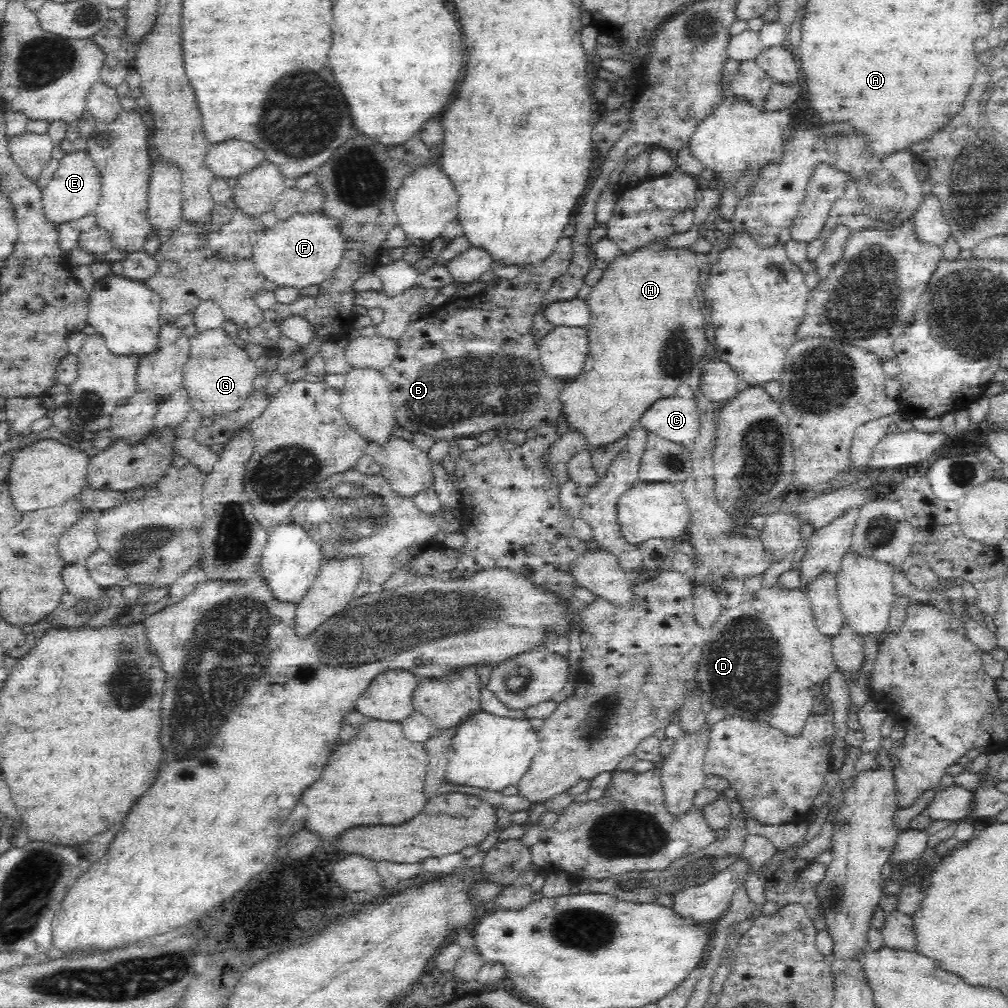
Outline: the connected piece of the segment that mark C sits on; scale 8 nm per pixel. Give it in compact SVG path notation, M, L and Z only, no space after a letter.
M662 398L642 414L638 424L659 438L676 445L691 446L699 436L700 413L692 398Z

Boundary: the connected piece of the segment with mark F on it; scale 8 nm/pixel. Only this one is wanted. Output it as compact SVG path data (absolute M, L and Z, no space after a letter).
M321 212L296 213L264 230L253 248L253 263L265 280L300 290L331 279L343 260L344 249L345 242L335 221L328 220Z

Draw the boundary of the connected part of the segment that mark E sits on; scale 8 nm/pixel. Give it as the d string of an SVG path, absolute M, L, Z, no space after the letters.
M75 150L65 154L56 172L41 190L41 205L44 218L50 224L62 224L78 220L92 213L100 196L99 174L96 174L86 150Z

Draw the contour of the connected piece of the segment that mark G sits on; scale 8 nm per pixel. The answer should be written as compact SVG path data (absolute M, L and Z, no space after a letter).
M216 328L197 332L189 339L189 355L186 364L183 366L181 388L187 392L188 404L191 410L195 410L204 421L209 422L216 416L228 416L242 408L253 392L253 382L256 380L257 368L254 362L248 357L245 350L238 348L224 330Z

